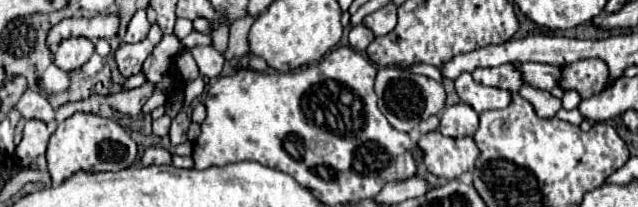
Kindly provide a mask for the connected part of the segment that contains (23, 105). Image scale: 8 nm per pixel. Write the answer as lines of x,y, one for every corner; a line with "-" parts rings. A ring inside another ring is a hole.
25,91
17,103
17,111
25,119
39,119
43,123
55,121
55,109
41,91

